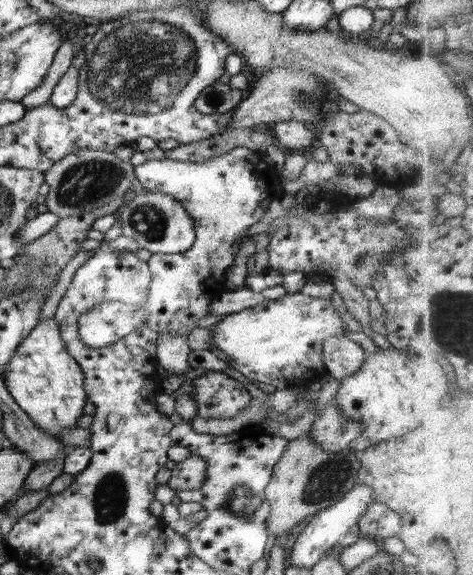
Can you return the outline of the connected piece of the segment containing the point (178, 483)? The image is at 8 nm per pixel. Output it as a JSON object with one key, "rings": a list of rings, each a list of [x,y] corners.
{"rings":[[[191,454],[190,457],[176,464],[171,464],[174,469],[174,477],[167,483],[176,491],[192,491],[200,489],[206,479],[206,467],[208,462],[202,456]]]}

